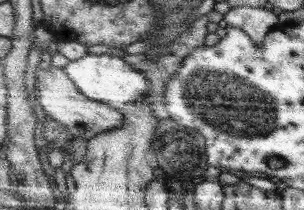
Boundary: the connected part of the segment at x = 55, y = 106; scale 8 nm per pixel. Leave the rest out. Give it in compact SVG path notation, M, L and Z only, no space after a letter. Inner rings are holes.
M52 66L49 71L40 68L36 70L36 79L38 81L35 83L35 87L38 88L36 96L40 107L42 107L44 114L49 119L66 127L72 136L88 141L100 133L105 133L112 128L118 128L123 123L122 113L112 109L107 104L93 101L91 98L86 98L82 93L79 93L79 90L62 68Z

